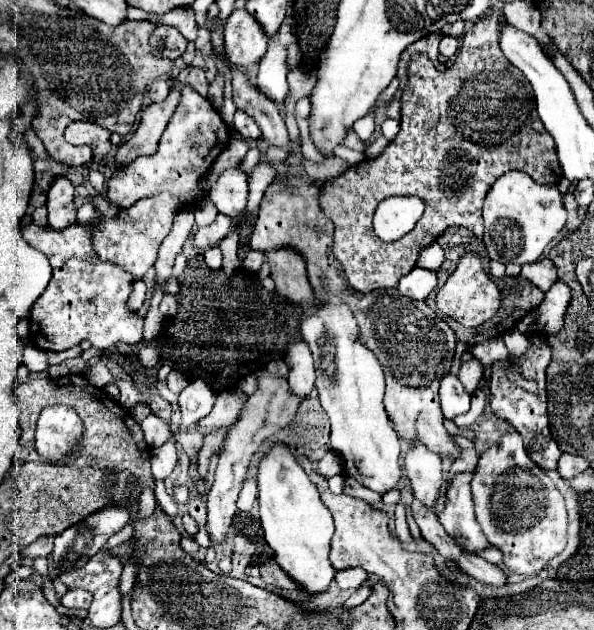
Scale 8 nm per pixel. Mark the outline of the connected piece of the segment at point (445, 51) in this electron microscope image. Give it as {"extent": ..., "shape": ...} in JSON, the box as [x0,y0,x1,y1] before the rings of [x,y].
{"extent":[439,36,459,58],"shape":[[[443,36],[441,38],[441,44],[439,44],[439,52],[445,56],[445,58],[453,58],[455,52],[459,48],[459,40],[453,38],[453,36]]]}

